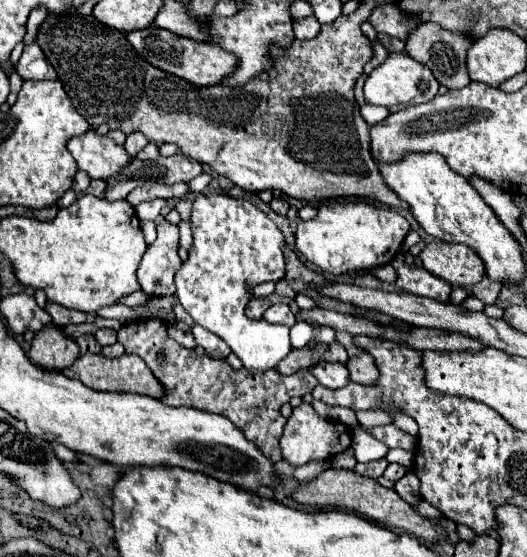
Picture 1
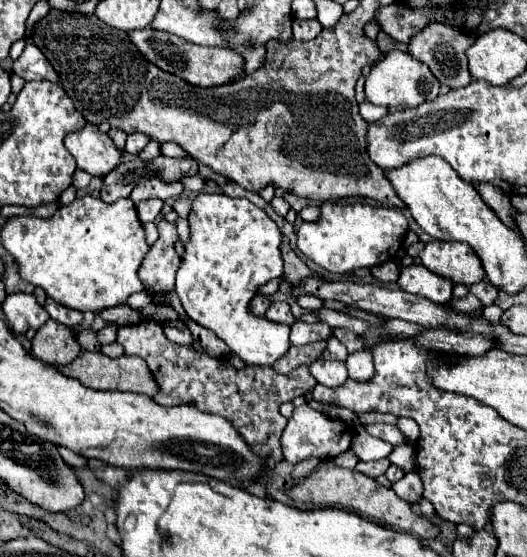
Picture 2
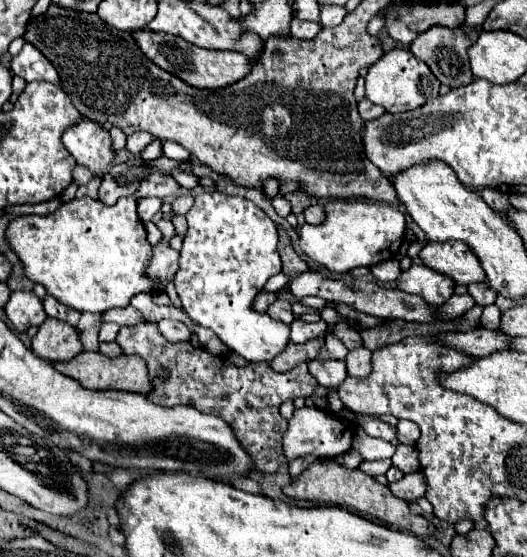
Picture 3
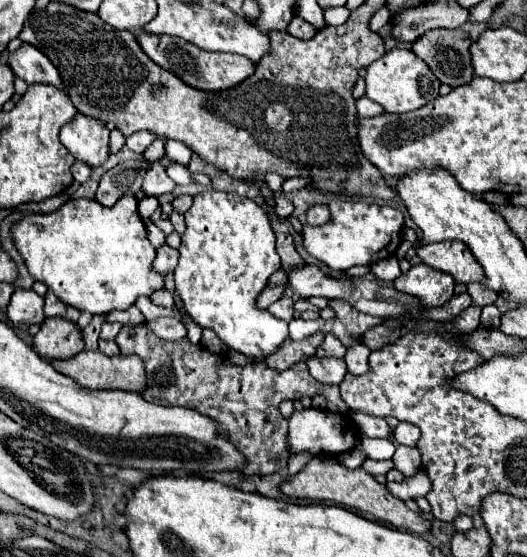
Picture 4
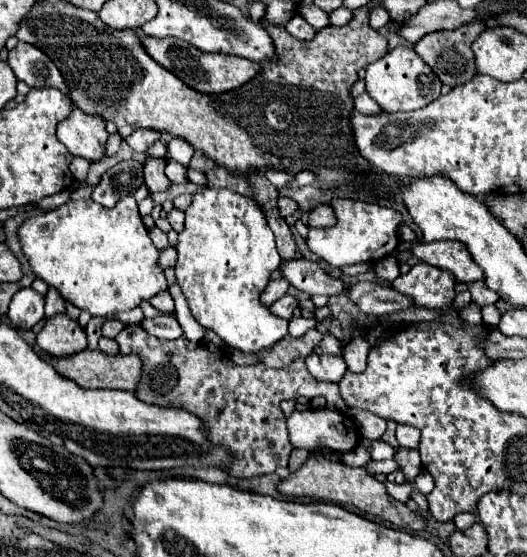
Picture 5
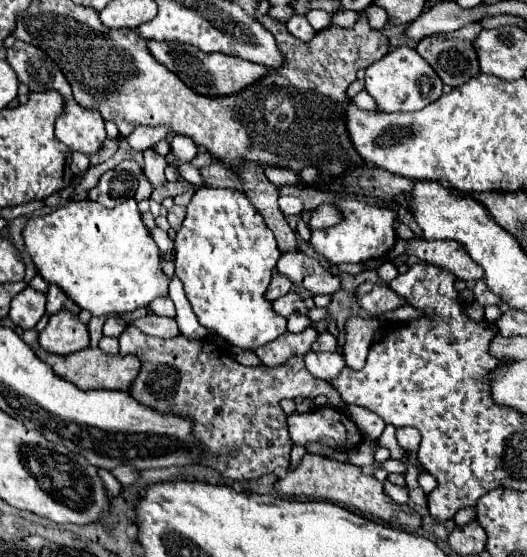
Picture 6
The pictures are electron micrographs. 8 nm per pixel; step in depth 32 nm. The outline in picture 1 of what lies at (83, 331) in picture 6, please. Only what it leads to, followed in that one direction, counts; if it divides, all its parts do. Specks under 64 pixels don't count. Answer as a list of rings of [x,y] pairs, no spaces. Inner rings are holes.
[[[48,324],[44,332],[38,332],[34,336],[28,356],[42,368],[62,370],[72,366],[78,358],[78,344],[66,336],[60,326]]]

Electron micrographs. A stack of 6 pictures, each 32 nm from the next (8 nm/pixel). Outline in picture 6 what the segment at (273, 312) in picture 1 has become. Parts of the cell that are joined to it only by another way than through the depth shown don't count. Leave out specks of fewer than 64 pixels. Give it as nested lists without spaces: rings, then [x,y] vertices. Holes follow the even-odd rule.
[[[288,292],[288,294],[282,296],[280,300],[276,300],[276,302],[274,302],[274,310],[276,310],[278,314],[282,314],[282,316],[290,316],[290,314],[296,312],[296,310],[304,315],[308,314],[306,304],[304,304],[304,300],[302,300],[302,296],[300,296],[298,292]]]

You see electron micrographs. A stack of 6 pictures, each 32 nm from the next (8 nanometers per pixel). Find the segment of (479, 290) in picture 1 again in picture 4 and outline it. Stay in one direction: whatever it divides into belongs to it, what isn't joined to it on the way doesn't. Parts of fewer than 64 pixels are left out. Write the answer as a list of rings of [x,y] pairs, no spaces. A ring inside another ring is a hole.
[[[474,282],[474,284],[468,284],[468,294],[472,296],[474,304],[478,306],[486,306],[486,304],[494,304],[496,302],[496,292],[492,292],[486,284],[480,284],[480,282]]]

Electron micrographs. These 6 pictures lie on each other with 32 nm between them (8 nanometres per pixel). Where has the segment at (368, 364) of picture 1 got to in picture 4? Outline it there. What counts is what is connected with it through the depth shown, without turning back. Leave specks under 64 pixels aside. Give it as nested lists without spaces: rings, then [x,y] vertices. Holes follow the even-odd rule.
[[[362,338],[356,340],[350,348],[346,348],[344,360],[346,360],[348,372],[356,374],[356,376],[368,372],[368,356],[370,356],[370,348],[362,342]]]

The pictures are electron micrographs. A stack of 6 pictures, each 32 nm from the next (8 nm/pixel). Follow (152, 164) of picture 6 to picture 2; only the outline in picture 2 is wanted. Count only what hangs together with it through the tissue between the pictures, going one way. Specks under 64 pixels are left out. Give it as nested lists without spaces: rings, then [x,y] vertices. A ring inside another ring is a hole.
[[[150,176],[148,180],[144,180],[142,184],[138,184],[134,190],[132,190],[132,200],[134,204],[138,204],[140,200],[146,200],[146,198],[160,198],[160,200],[166,200],[170,196],[178,198],[182,194],[184,186],[180,182],[166,182],[166,180],[160,180],[160,176]]]

